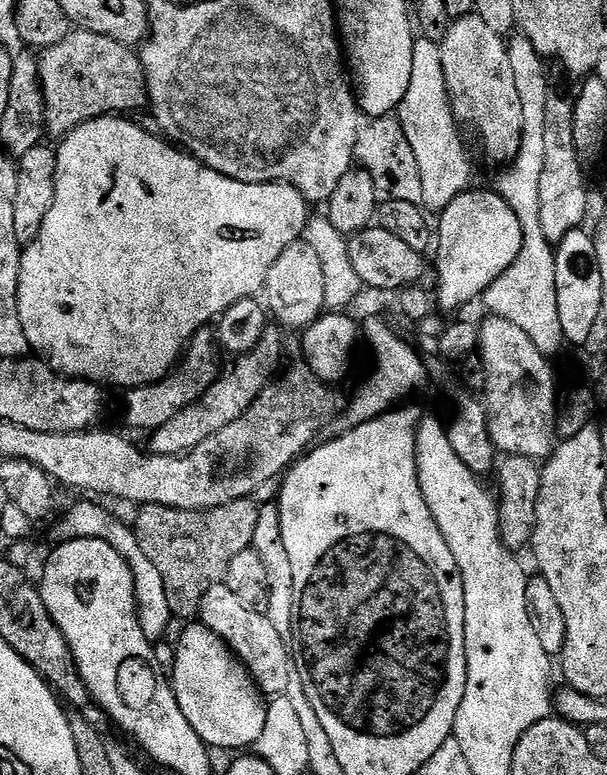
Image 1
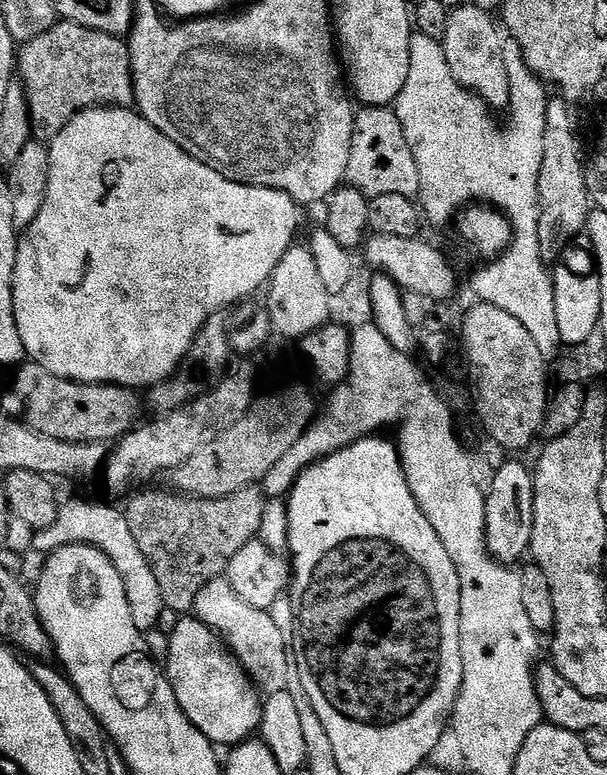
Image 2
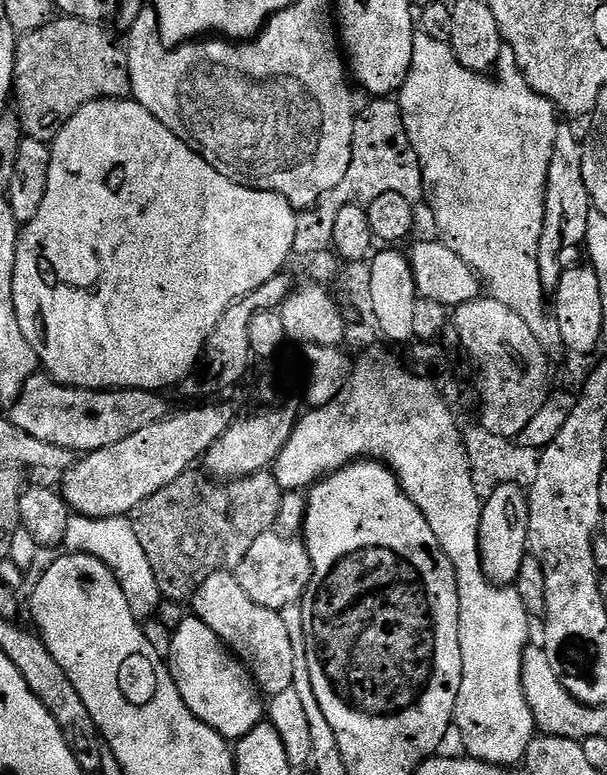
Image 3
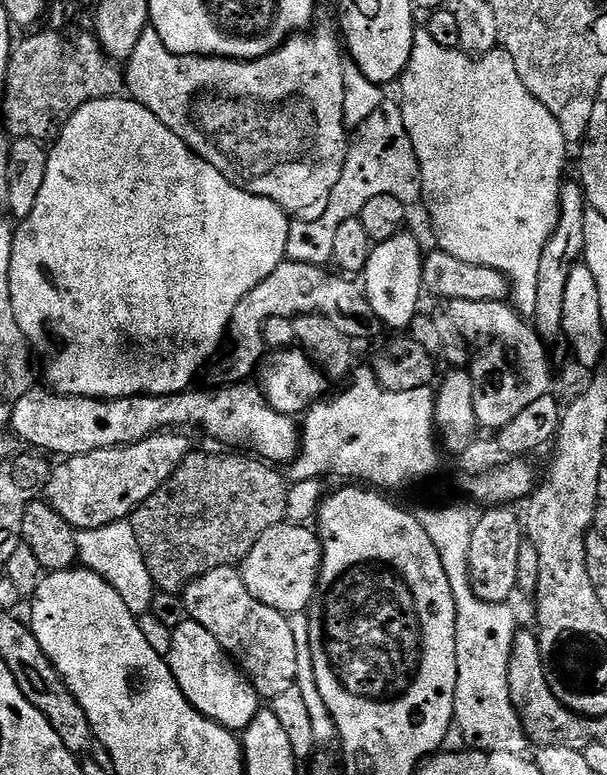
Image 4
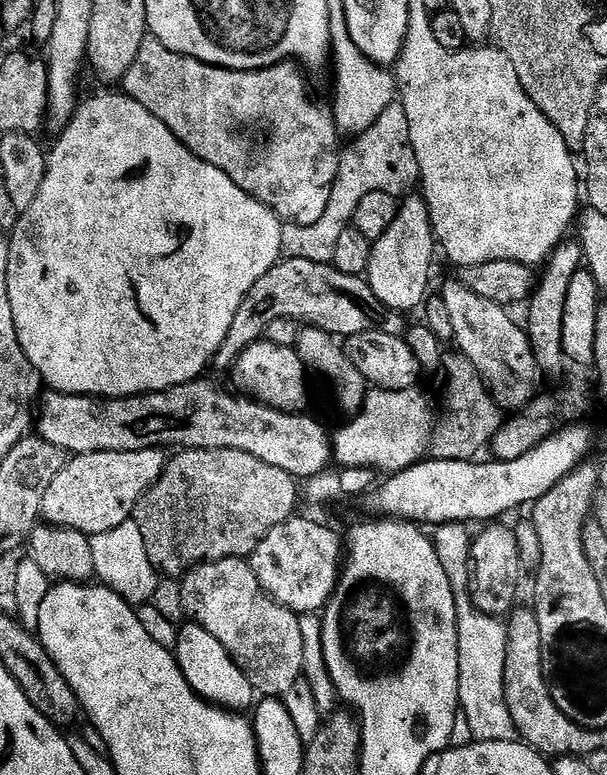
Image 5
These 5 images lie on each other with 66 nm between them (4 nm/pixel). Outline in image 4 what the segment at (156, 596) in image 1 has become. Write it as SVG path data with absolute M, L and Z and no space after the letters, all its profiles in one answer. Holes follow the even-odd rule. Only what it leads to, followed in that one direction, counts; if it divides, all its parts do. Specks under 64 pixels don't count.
M131 521L81 529L76 535L76 545L79 548L79 561L93 572L105 576L119 590L120 596L133 613L141 616L153 607L156 595L155 580L146 564L145 555L138 546L138 538L134 534Z

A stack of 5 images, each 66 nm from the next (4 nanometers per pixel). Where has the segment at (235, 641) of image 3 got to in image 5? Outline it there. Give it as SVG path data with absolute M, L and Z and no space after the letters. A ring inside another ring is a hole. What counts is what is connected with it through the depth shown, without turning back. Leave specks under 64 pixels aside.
M231 556L225 560L209 560L185 572L179 581L184 615L189 621L201 624L222 646L226 646L234 662L248 676L253 689L264 698L282 698L302 676L304 670L300 616L284 608L265 592L247 559Z

